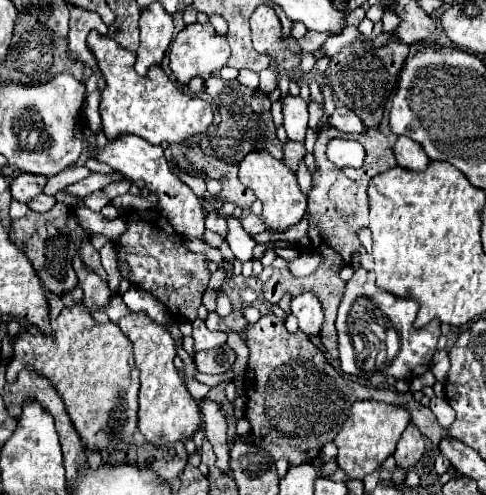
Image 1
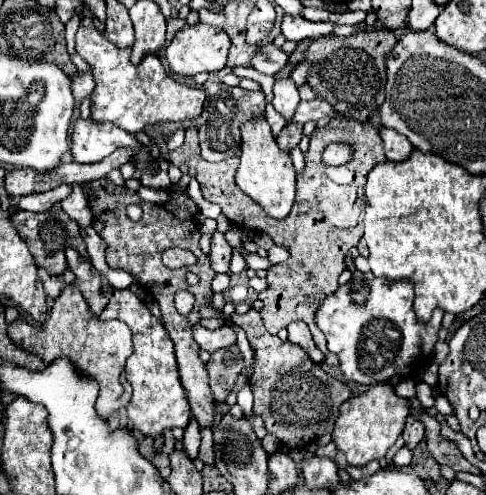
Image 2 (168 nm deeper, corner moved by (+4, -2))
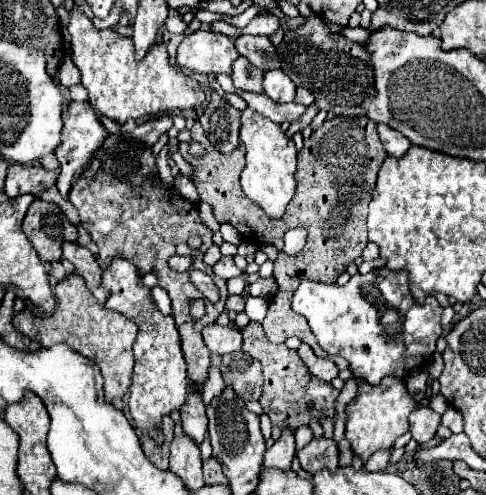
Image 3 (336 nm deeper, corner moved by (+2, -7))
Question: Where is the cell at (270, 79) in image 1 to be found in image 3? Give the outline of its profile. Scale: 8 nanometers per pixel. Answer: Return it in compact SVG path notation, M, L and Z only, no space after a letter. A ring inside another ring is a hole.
M246 108L242 112L240 140L246 146L246 166L240 174L240 184L244 194L256 202L270 218L282 218L288 202L296 192L294 172L296 172L296 156L298 150L294 142L280 130L278 124L262 116L260 112Z

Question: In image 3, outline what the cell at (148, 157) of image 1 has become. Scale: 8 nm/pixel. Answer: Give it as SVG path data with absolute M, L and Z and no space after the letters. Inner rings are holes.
M72 102L72 104L68 106L68 110L64 112L62 146L60 146L58 152L56 152L56 158L58 158L60 164L62 164L56 187L64 199L68 200L68 193L72 187L70 182L74 183L77 175L92 162L92 158L96 156L96 152L104 146L104 140L106 140L106 138L108 138L108 132L106 132L106 128L102 126L98 114L90 108L88 102L84 102L84 104Z

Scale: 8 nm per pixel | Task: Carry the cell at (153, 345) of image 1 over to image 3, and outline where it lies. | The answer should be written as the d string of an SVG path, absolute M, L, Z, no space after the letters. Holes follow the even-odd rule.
M114 258L112 264L106 268L102 286L110 290L106 300L106 308L114 310L138 326L138 336L134 342L134 372L132 372L132 386L130 386L130 414L136 422L136 428L152 438L160 438L162 418L180 410L186 396L188 396L188 380L186 380L186 362L180 350L180 336L174 326L172 316L162 316L150 298L150 288L138 282L138 270L126 262L124 258Z

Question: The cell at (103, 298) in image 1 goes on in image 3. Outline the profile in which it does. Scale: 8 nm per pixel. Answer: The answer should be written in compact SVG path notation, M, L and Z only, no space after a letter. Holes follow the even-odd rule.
M64 242L64 258L74 264L76 274L80 274L80 276L84 278L86 288L92 292L92 296L94 296L100 304L104 304L106 298L108 298L108 294L106 294L106 290L104 290L102 284L100 284L102 268L100 268L100 264L96 262L96 256L94 256L88 248L84 248L84 246L80 246L80 244Z

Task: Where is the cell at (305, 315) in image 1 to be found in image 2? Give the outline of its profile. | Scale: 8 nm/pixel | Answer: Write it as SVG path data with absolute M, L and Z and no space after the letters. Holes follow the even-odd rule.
M304 321L290 323L286 329L288 329L288 341L290 341L290 343L300 345L316 365L322 365L322 363L324 363L324 355L322 355L322 353L318 351L318 347L314 345L314 339L312 339L312 335L310 335L310 331L308 331L308 325L306 325Z

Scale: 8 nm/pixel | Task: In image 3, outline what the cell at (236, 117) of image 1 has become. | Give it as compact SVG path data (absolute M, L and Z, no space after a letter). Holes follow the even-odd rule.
M212 92L212 98L206 110L200 114L200 124L210 140L210 144L222 152L230 154L238 148L238 130L240 130L240 110L230 106L218 92Z

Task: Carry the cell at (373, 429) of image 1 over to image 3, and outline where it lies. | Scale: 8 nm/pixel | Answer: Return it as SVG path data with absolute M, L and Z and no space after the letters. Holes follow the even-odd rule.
M384 378L378 386L360 384L356 398L346 406L346 438L352 444L354 456L366 462L378 450L390 450L398 436L408 432L408 414L416 402L408 396L404 382Z

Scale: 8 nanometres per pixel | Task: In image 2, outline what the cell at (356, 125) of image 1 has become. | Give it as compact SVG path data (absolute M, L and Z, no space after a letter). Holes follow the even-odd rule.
M312 99L312 101L300 101L298 103L298 111L294 113L294 121L298 123L306 123L306 121L320 121L324 115L328 115L330 119L336 117L338 113L334 111L334 107L322 99Z

